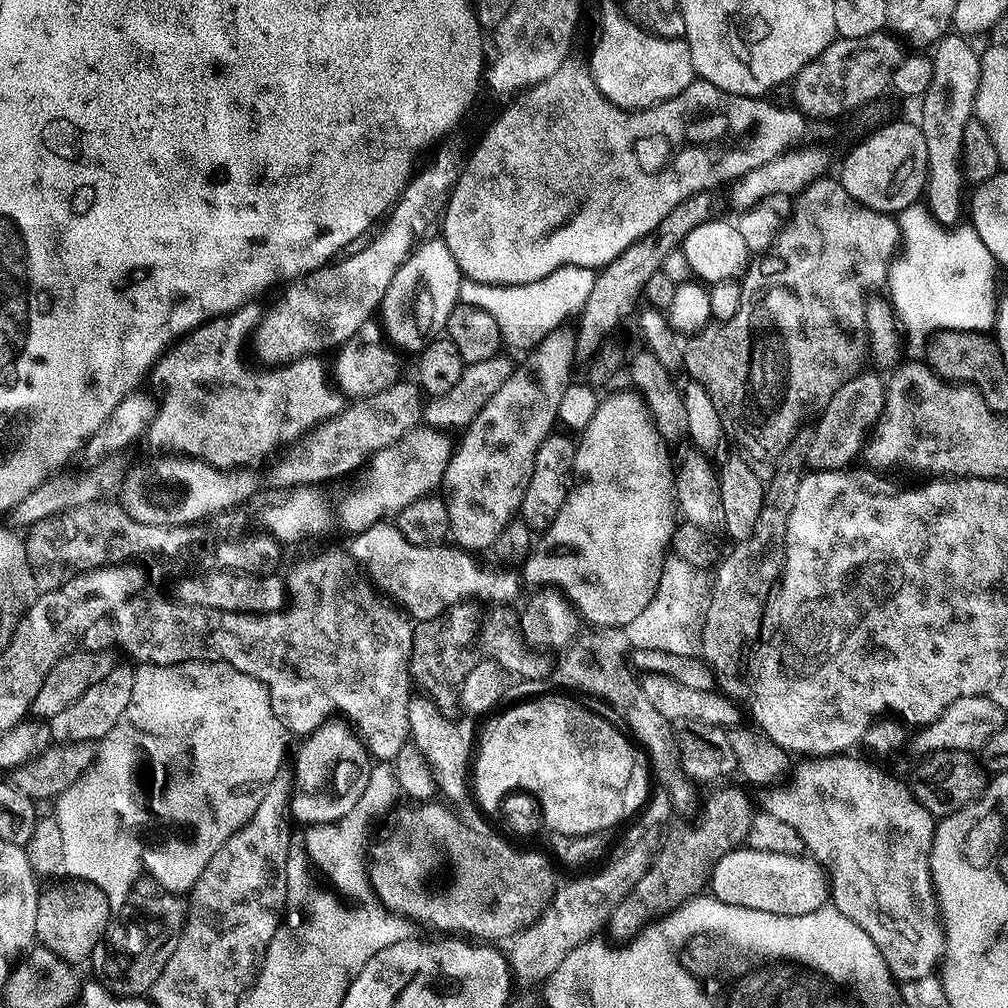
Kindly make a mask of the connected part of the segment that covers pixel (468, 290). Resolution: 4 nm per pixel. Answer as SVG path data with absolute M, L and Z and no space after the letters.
M562 266L546 278L538 278L538 282L526 282L516 286L501 284L483 284L465 279L460 285L460 303L473 304L478 310L486 310L498 322L500 339L512 348L531 350L542 338L565 323L568 315L579 313L584 307L586 298L590 298L590 290L594 290L596 272L582 266Z

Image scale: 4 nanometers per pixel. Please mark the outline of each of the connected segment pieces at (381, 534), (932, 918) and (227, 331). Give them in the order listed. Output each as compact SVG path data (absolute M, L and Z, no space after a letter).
M377 522L357 533L353 538L350 551L357 564L364 569L369 580L381 593L387 594L409 617L417 621L435 620L444 615L448 609L461 602L475 598L477 601L496 600L492 602L512 602L516 596L516 580L508 572L491 572L479 564L473 553L459 547L447 548L447 543L415 544L407 540L396 529L395 523Z
M856 754L801 759L797 763L800 765L791 769L787 783L765 791L768 793L764 796L762 808L782 818L782 822L790 822L790 826L802 834L805 849L827 873L831 907L846 914L850 922L862 926L862 930L870 934L870 942L878 946L878 954L882 954L897 981L923 981L937 971L944 954L944 929L930 870L938 820L926 810L926 806L917 802L916 795L905 781L903 784L890 773L852 755Z
M249 302L242 308L236 309L235 312L228 313L227 316L217 316L208 321L207 324L199 324L193 328L186 336L176 341L159 360L156 361L154 367L150 372L151 378L156 380L168 380L168 389L164 392L164 401L159 401L156 416L148 424L146 431L146 441L152 448L160 448L156 450L186 450L187 455L198 459L206 460L208 463L215 466L215 468L223 468L225 470L235 470L245 466L256 466L263 456L268 456L275 450L279 444L291 445L293 442L299 441L305 432L312 431L316 425L327 420L329 416L335 416L336 413L342 411L346 406L346 400L343 395L330 383L330 372L319 360L319 355L309 354L301 356L295 360L289 360L279 366L256 366L258 368L251 368L250 365L244 361L244 344L249 343L250 337L253 335L254 329L260 322L262 315L261 309L255 308L255 303Z

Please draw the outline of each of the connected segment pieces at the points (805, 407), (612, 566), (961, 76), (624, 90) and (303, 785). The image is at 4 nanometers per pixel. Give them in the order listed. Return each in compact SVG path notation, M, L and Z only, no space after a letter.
M821 178L812 181L798 193L792 201L792 212L788 215L788 223L781 228L776 236L774 243L763 252L757 255L749 263L743 277L740 289L742 290L742 306L738 306L738 314L734 314L729 320L709 323L707 328L701 328L699 332L689 335L684 349L683 371L693 380L697 380L710 396L710 401L714 404L714 409L718 412L718 418L721 420L723 435L729 440L732 439L737 444L739 455L743 456L744 461L762 478L768 478L776 469L776 463L780 455L787 450L791 440L795 438L798 431L801 430L803 422L807 416L815 417L821 410L827 408L830 398L850 378L860 375L865 367L864 359L869 359L868 350L868 331L865 330L866 314L864 305L869 299L868 287L876 280L876 248L880 248L880 256L884 262L891 261L895 257L900 246L900 227L896 224L891 215L883 212L875 212L862 202L858 202L846 194L846 190L840 185L839 179Z
M635 390L627 391L616 392L613 396L608 397L605 395L601 399L598 410L594 410L594 418L590 418L590 422L585 426L583 432L579 433L576 445L575 480L572 488L568 491L566 502L558 514L558 518L554 518L554 522L535 541L534 551L522 564L525 578L530 583L536 584L532 586L551 586L563 592L576 605L576 611L580 613L581 617L587 623L588 620L592 623L589 625L600 630L623 629L630 622L634 622L634 618L638 618L638 614L642 614L642 610L646 610L646 606L650 606L650 602L654 598L654 590L658 590L658 578L662 578L664 557L669 555L670 552L672 531L678 523L676 478L673 461L668 461L668 450L664 446L665 441L662 439L658 429L656 429L656 423L652 421L652 416L648 413L648 408L640 397L640 393Z
M945 34L935 41L936 52L931 53L934 78L930 78L930 86L919 101L918 123L926 138L928 155L928 178L922 196L933 218L945 226L959 225L960 215L966 212L966 177L962 167L964 131L974 116L981 58L981 53L975 52L972 44L969 37L959 34Z
M612 4L606 5L600 12L600 33L596 36L592 57L586 60L586 67L592 73L594 82L602 95L611 104L616 104L620 108L649 108L655 104L661 104L682 94L682 90L686 90L686 86L690 86L690 82L697 79L687 40L683 38L667 40L661 36L655 36L645 28L640 28L629 16L624 15L617 5L615 8Z
M329 718L325 724L318 726L309 736L299 741L300 749L296 752L296 764L291 765L292 779L292 802L290 816L297 825L309 824L333 824L341 820L346 814L350 814L356 808L356 803L362 798L362 794L368 785L368 779L372 773L373 761L370 759L368 749L364 741L354 731L351 723L343 724L340 718Z

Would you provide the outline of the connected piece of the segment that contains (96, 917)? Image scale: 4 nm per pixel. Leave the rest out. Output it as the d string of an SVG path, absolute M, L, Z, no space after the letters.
M70 878L41 891L38 902L36 938L41 947L50 949L65 961L79 964L91 955L104 935L112 915L106 896L93 883Z

